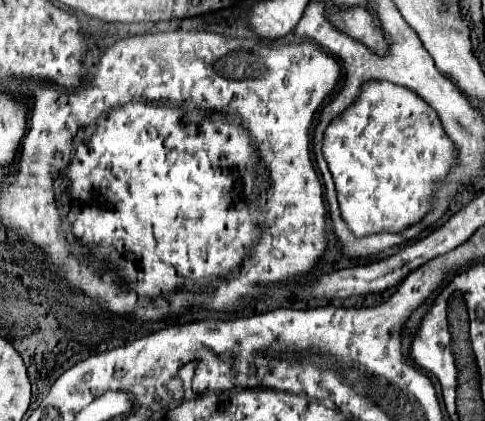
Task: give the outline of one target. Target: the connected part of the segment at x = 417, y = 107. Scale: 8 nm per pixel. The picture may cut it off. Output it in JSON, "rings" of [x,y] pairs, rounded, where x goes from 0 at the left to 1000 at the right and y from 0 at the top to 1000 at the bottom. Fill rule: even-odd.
{"rings":[[[759,190],[730,247],[693,276],[668,309],[664,366],[685,409],[701,508],[730,561],[829,551],[866,527],[891,494],[899,442],[940,394],[944,356],[911,304],[903,271],[849,214],[796,190]]]}

